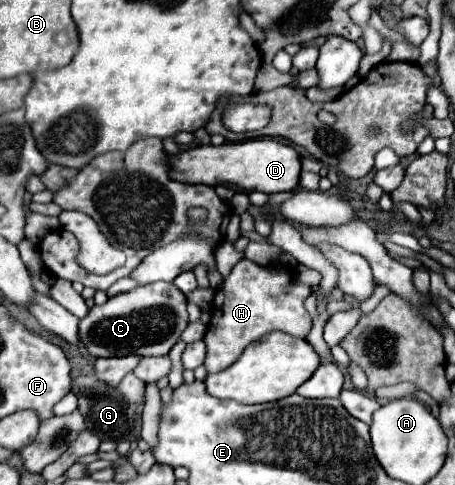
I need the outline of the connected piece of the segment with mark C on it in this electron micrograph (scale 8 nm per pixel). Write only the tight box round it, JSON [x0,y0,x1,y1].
[79,283,187,357]

